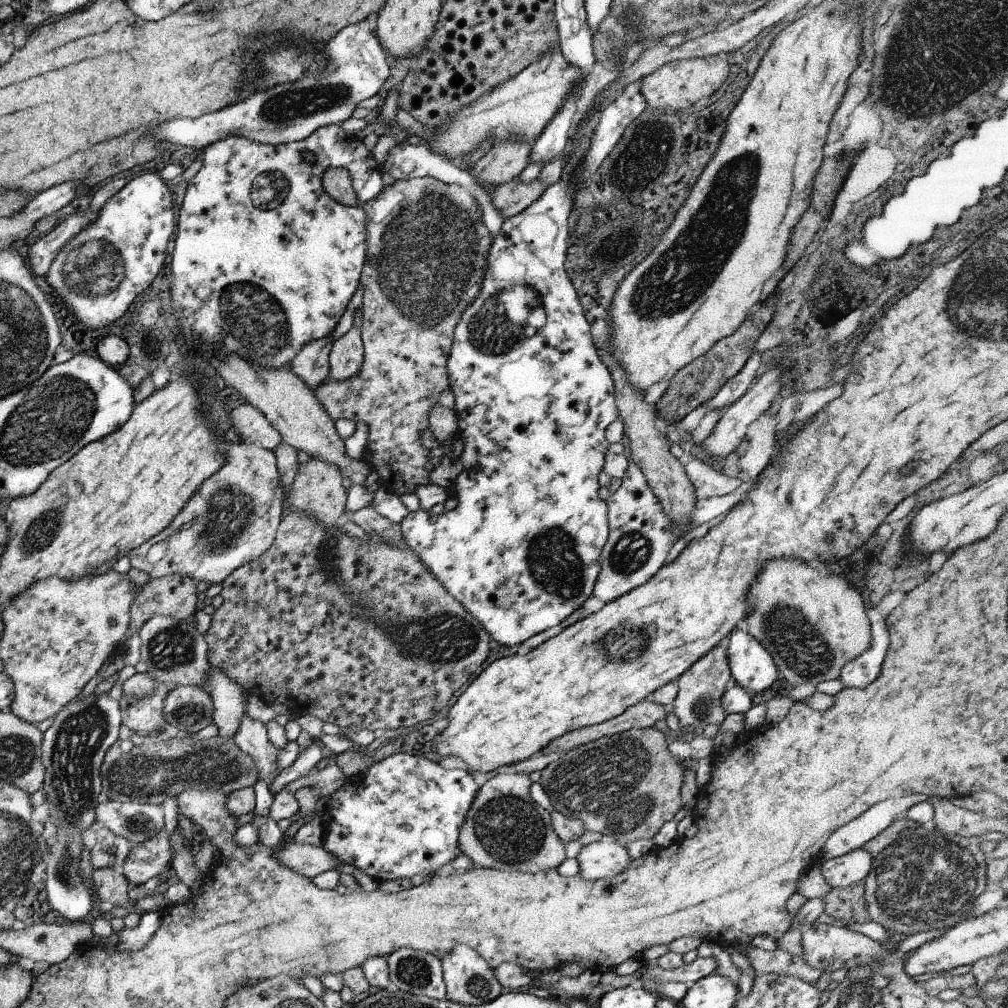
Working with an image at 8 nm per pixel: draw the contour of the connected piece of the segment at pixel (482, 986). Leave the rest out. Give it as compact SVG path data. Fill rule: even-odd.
M465 944L453 946L443 958L442 966L443 984L445 984L445 1000L461 1004L461 1006L479 1006L496 999L504 990L493 978L493 969L474 950Z

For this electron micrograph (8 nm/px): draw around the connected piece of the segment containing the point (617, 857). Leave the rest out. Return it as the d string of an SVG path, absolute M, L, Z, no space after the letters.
M605 837L582 846L575 860L578 863L578 875L583 880L615 876L632 862L624 844Z

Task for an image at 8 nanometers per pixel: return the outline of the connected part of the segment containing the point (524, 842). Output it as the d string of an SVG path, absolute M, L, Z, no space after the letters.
M511 772L489 778L478 789L465 820L459 828L457 844L461 854L467 856L475 867L499 869L502 871L521 871L533 873L554 869L564 860L564 843L555 836L549 824L549 813L541 808L529 796L531 781L526 774Z

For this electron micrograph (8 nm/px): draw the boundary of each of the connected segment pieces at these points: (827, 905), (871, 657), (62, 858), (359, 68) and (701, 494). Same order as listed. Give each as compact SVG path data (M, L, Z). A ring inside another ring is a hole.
M855 884L847 888L831 888L825 896L822 896L823 910L827 916L836 921L855 922L865 918L864 889L863 884Z
M867 604L865 614L869 620L871 642L869 648L861 656L849 660L841 666L839 682L843 688L865 688L881 674L880 668L884 656L889 648L889 635L884 618L875 609Z
M93 693L69 701L61 710L52 716L53 722L51 726L42 732L41 742L39 746L39 758L44 768L43 792L45 793L48 805L49 818L55 820L55 834L53 834L53 844L47 844L42 860L45 862L45 892L47 892L47 902L53 908L54 913L59 916L59 921L81 922L90 919L93 905L98 905L87 890L77 874L77 864L79 864L79 852L83 846L81 840L81 831L93 827L93 818L95 818L95 806L97 802L97 794L101 792L101 781L99 778L99 768L107 752L107 748L118 738L119 726L123 721L123 714L119 711L119 703L111 700L107 693L93 696Z
M365 18L359 24L342 28L324 46L327 70L321 74L303 76L291 84L277 84L267 90L254 90L233 106L205 114L201 118L177 118L159 124L153 130L153 138L165 144L183 144L202 150L224 138L245 138L249 142L275 146L279 143L306 139L318 128L340 125L355 110L355 106L376 94L389 77L385 52L374 37L375 18Z
M691 455L689 462L686 463L684 466L685 476L691 482L693 496L697 502L704 502L710 496L723 496L741 484L740 476L729 478L721 471L711 468L711 464L705 462L703 458Z

